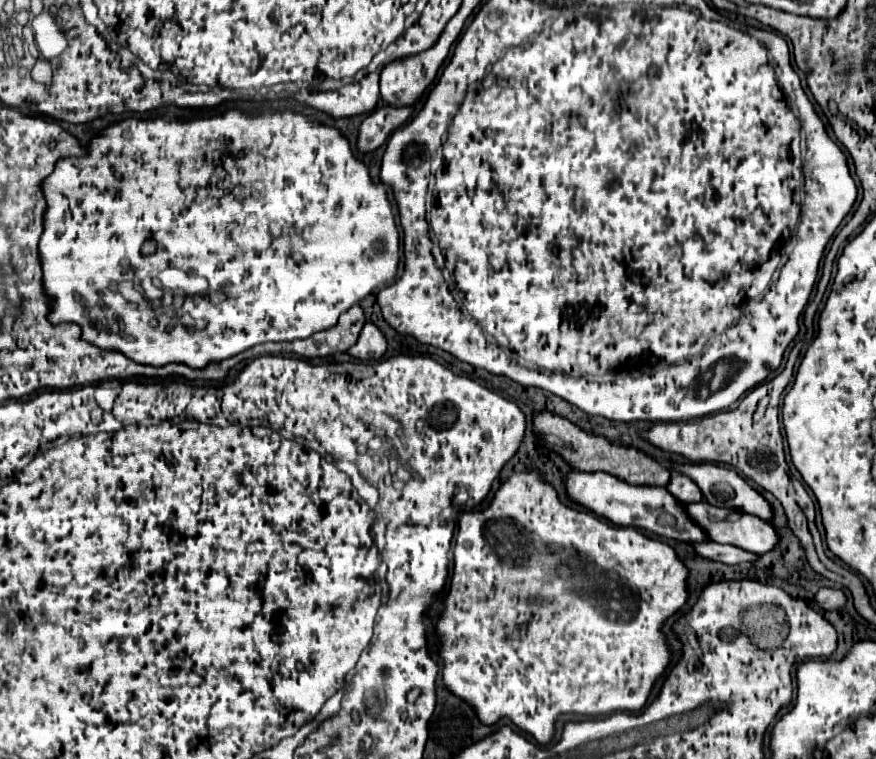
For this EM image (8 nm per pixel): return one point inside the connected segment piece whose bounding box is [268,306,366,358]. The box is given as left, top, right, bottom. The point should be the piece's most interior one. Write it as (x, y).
(339, 338)

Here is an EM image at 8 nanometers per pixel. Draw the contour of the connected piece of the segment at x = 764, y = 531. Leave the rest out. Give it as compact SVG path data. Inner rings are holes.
M704 500L696 502L696 504L684 504L684 510L686 510L686 516L690 516L690 520L694 520L694 524L698 524L702 530L706 530L706 536L712 542L732 544L732 546L738 546L752 554L758 552L758 556L762 556L764 552L770 552L770 548L774 548L774 544L778 544L778 534L776 534L774 526L758 516L750 516L746 512L736 512L730 508L716 508L716 506L706 504Z

